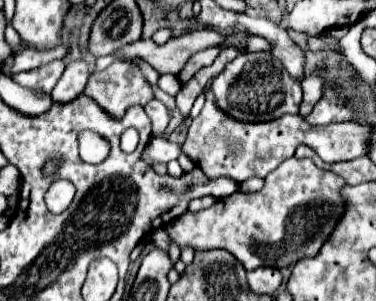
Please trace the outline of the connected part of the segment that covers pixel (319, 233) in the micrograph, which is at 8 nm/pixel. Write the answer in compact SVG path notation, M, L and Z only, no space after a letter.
M290 158L282 162L266 180L264 188L252 194L244 194L236 190L234 194L226 198L218 198L218 202L206 210L200 212L184 212L180 218L174 222L166 224L168 236L182 248L182 246L192 246L194 250L212 250L212 248L222 248L234 254L246 270L256 270L260 266L272 266L272 268L284 268L292 266L300 258L318 254L322 242L332 234L338 216L342 216L344 202L342 202L342 190L344 182L338 178L338 174L330 170L318 168L312 160L308 158Z

